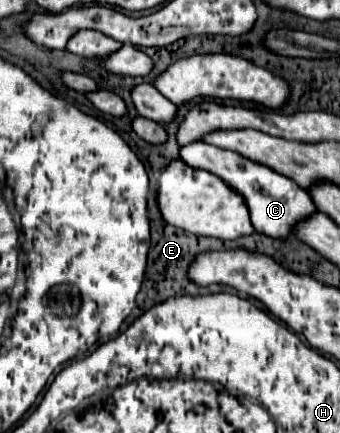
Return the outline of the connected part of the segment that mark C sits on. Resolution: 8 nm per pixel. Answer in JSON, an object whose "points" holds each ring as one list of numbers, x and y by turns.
{"points":[[193,142,193,144,181,148,181,158,191,168,207,170,207,172,223,178,223,182,227,182,233,192,241,194,251,212,251,224,259,234,269,234,271,238,287,240,287,238,291,238,293,226,299,220,305,220,317,212,313,198,305,190,301,190,295,182,289,182,289,178,269,170,267,166,257,166,255,162,241,158,241,154,237,154,237,152,221,150,207,142]]}

